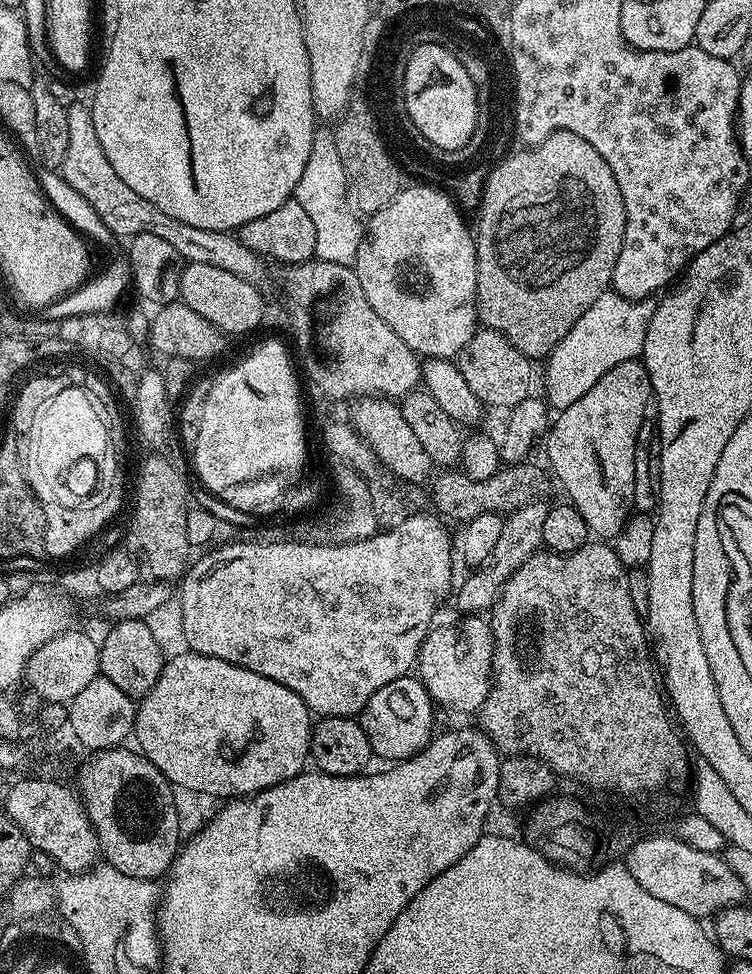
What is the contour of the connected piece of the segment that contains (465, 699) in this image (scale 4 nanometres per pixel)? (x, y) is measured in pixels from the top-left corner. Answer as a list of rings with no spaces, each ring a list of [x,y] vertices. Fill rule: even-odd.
[[[476,614],[463,617],[460,628],[433,627],[422,642],[414,665],[418,679],[433,705],[452,712],[479,713],[492,689],[492,626]],[[420,671],[420,672],[419,672]]]

